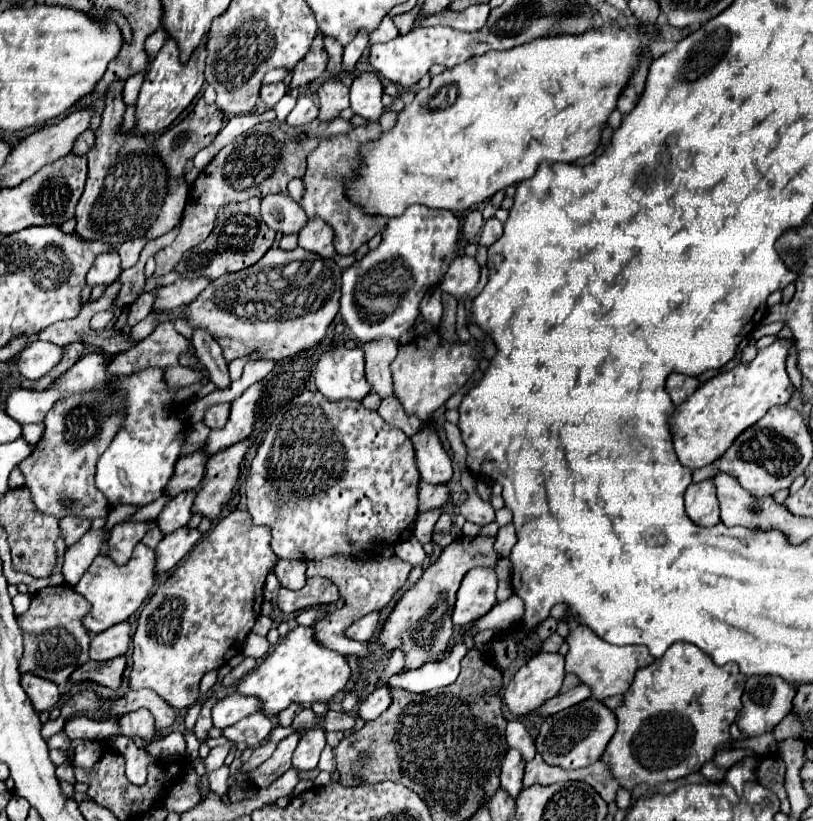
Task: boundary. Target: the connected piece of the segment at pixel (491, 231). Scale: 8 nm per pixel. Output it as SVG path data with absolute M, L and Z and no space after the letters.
M492 217L492 219L488 219L488 221L484 223L484 227L482 227L480 245L490 247L494 241L500 239L500 235L502 235L502 223L500 223L496 217Z

